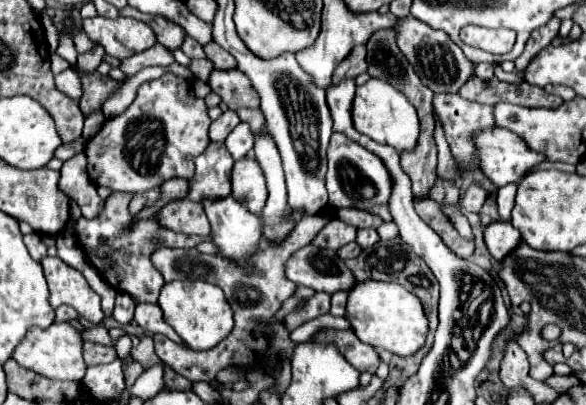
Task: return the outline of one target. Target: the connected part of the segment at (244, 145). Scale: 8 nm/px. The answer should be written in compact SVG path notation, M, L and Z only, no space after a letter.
M239 123L231 133L229 137L225 139L225 145L227 145L227 151L231 153L233 159L241 159L245 157L251 149L253 149L253 143L255 143L255 137L249 129L249 123Z

